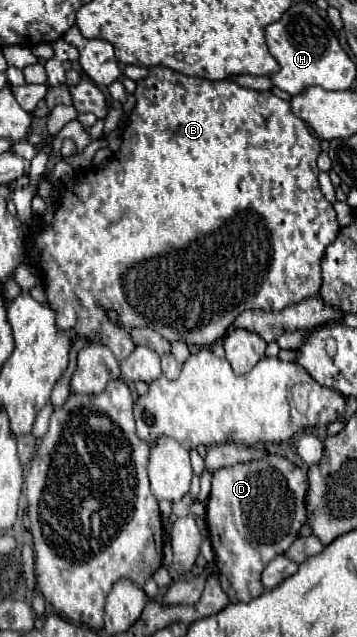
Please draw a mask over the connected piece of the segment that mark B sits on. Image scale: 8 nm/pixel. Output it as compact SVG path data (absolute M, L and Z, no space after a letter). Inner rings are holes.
M152 67L148 77L136 83L136 107L130 113L130 123L124 129L122 143L114 159L104 169L88 169L72 175L66 185L60 189L54 221L48 225L40 221L40 229L30 233L32 251L36 253L34 269L40 273L46 297L50 307L56 313L56 327L62 331L74 331L76 339L86 339L90 343L106 345L116 359L126 359L134 351L132 329L148 327L158 331L170 343L184 341L188 345L212 345L224 337L234 319L246 309L260 311L282 311L288 305L294 305L306 297L312 297L320 291L322 275L320 265L326 255L326 247L336 241L340 225L336 221L334 207L324 199L318 185L318 167L316 157L320 149L318 137L312 129L298 119L288 101L278 99L270 91L254 91L240 87L234 81L206 81L200 77L188 77L166 67ZM234 219L236 219L236 261L234 261ZM108 311L118 313L118 321L110 321Z

